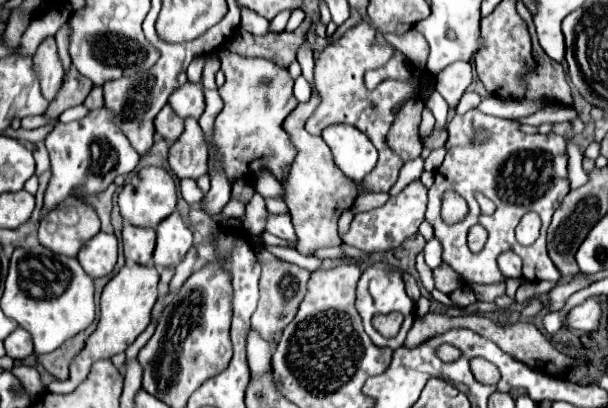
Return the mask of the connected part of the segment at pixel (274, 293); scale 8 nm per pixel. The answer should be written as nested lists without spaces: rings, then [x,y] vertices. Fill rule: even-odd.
[[[258,250],[258,258],[262,264],[262,276],[260,276],[260,302],[256,312],[252,314],[252,328],[272,346],[276,348],[280,332],[284,332],[286,324],[292,322],[292,318],[298,312],[300,300],[304,300],[308,292],[308,280],[310,272],[306,268],[300,268],[296,264],[284,262],[270,254],[268,250]]]

